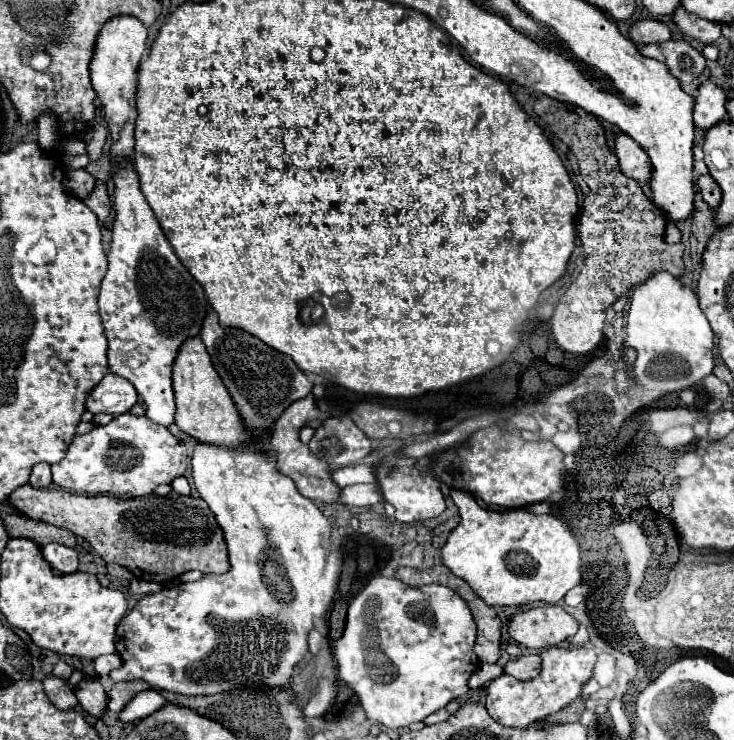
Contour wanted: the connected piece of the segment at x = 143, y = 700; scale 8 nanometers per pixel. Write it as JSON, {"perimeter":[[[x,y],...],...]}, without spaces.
{"perimeter":[[[142,691],[138,693],[122,711],[120,711],[120,721],[124,723],[132,723],[136,719],[148,717],[152,713],[156,713],[158,709],[162,709],[166,705],[166,699],[160,693],[154,691]]]}

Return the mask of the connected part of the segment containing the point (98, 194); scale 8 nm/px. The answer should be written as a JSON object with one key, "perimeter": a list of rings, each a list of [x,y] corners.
{"perimeter":[[[98,181],[94,193],[88,199],[84,199],[84,203],[98,215],[100,221],[106,221],[112,215],[112,201],[108,195],[108,187],[102,181]]]}

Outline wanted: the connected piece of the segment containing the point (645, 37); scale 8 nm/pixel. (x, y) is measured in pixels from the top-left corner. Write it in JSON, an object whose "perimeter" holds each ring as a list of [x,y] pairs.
{"perimeter":[[[642,19],[642,21],[638,21],[638,23],[632,25],[630,37],[632,37],[634,43],[646,45],[646,43],[670,41],[670,39],[672,39],[672,33],[670,33],[668,25],[664,25],[662,21],[656,21],[656,19]]]}

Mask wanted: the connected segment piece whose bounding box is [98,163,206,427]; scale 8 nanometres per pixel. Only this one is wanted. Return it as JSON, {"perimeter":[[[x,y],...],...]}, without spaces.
{"perimeter":[[[130,163],[114,169],[114,211],[108,271],[98,297],[108,337],[108,365],[114,375],[134,385],[146,405],[146,417],[170,427],[174,423],[172,361],[182,341],[200,333],[206,315],[206,295],[162,233]]]}

